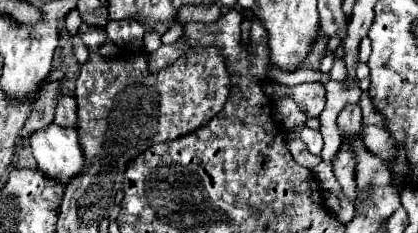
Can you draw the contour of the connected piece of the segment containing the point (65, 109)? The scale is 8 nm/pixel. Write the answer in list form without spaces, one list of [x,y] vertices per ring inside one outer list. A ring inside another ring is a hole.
[[[60,94],[54,122],[56,122],[58,126],[78,128],[78,104],[76,104],[76,98],[74,98],[74,96]]]

